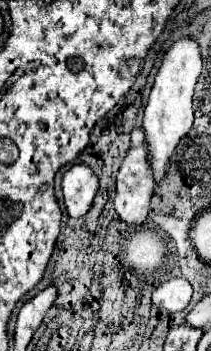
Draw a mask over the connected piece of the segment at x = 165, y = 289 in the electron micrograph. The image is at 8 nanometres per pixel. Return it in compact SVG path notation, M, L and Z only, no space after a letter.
M174 277L162 283L152 293L152 303L170 313L176 313L176 311L182 311L190 303L190 297L192 297L192 285L186 279Z

